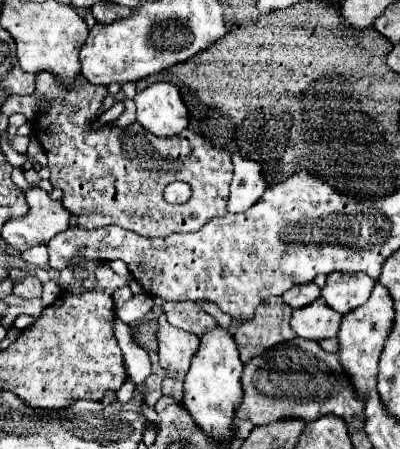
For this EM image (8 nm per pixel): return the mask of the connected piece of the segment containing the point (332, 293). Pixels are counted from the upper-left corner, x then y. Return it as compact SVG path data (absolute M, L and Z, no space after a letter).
M332 272L326 278L326 286L322 288L322 298L330 308L340 314L348 314L350 310L362 306L374 288L374 280L364 274L344 274Z

